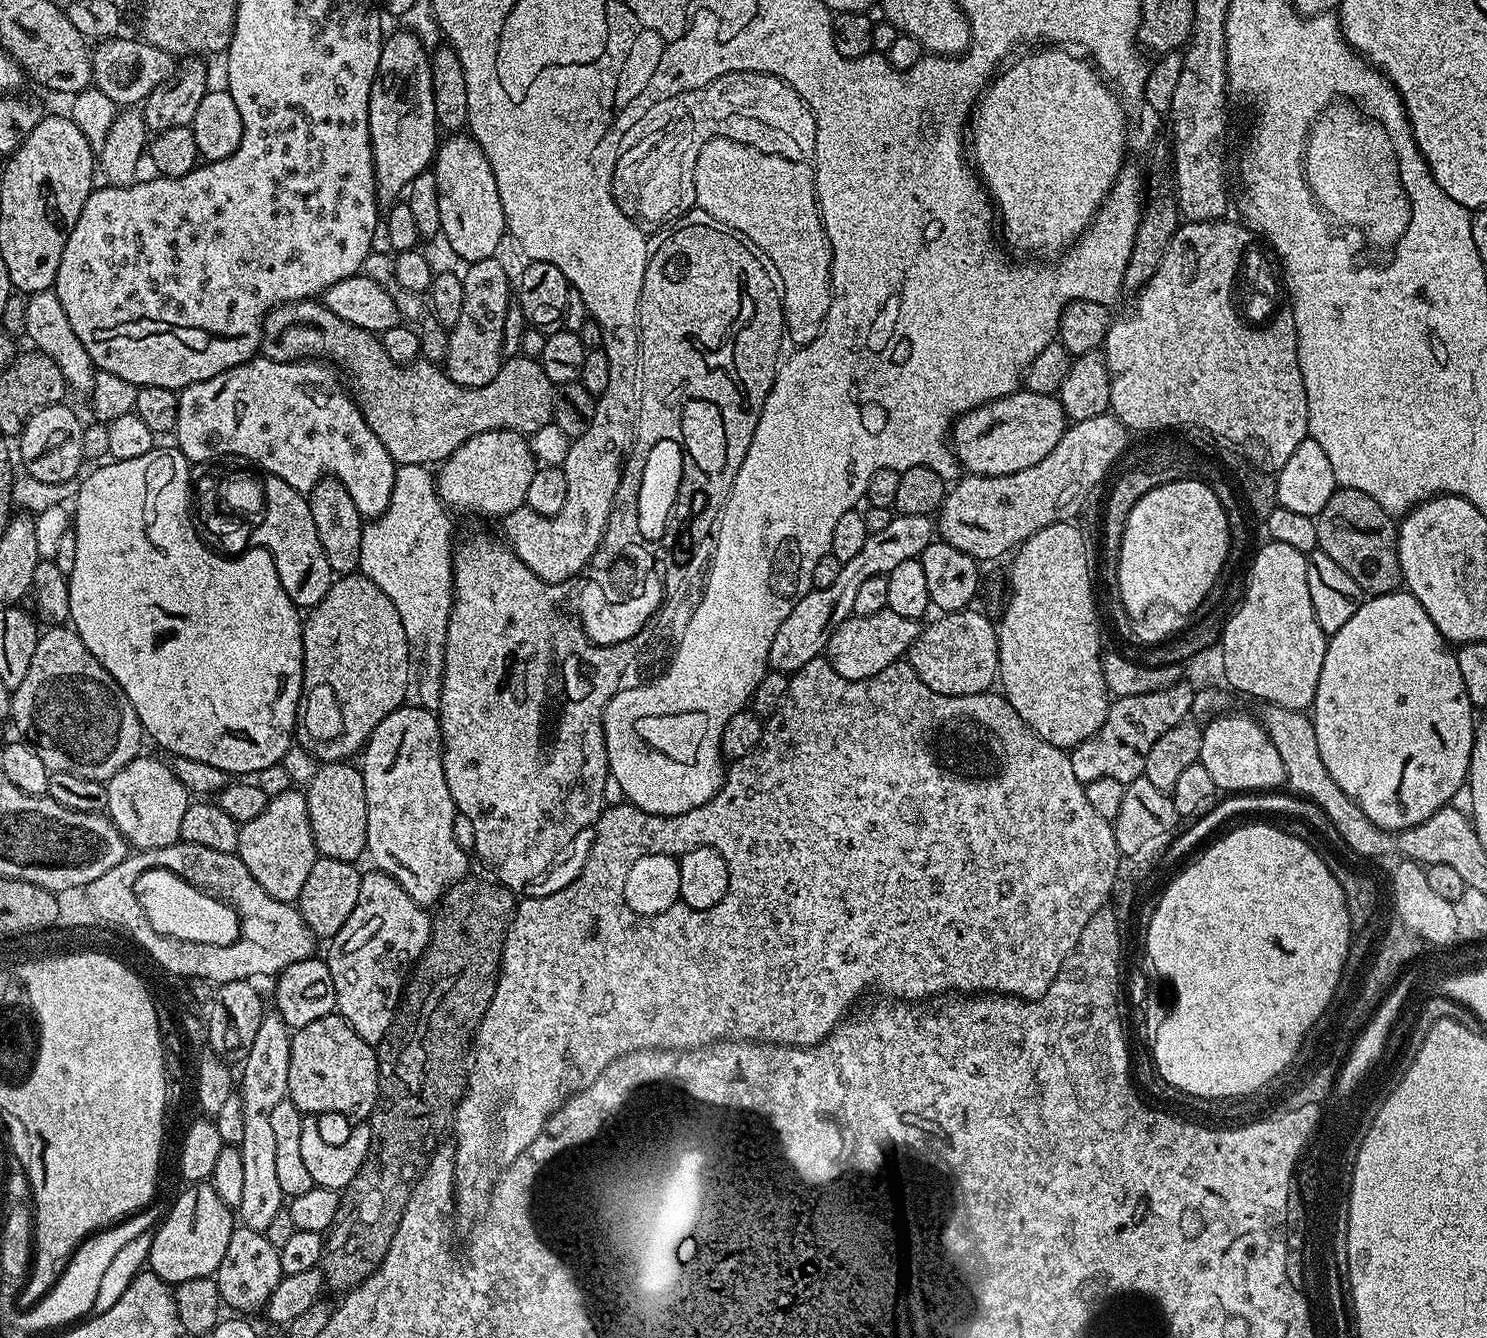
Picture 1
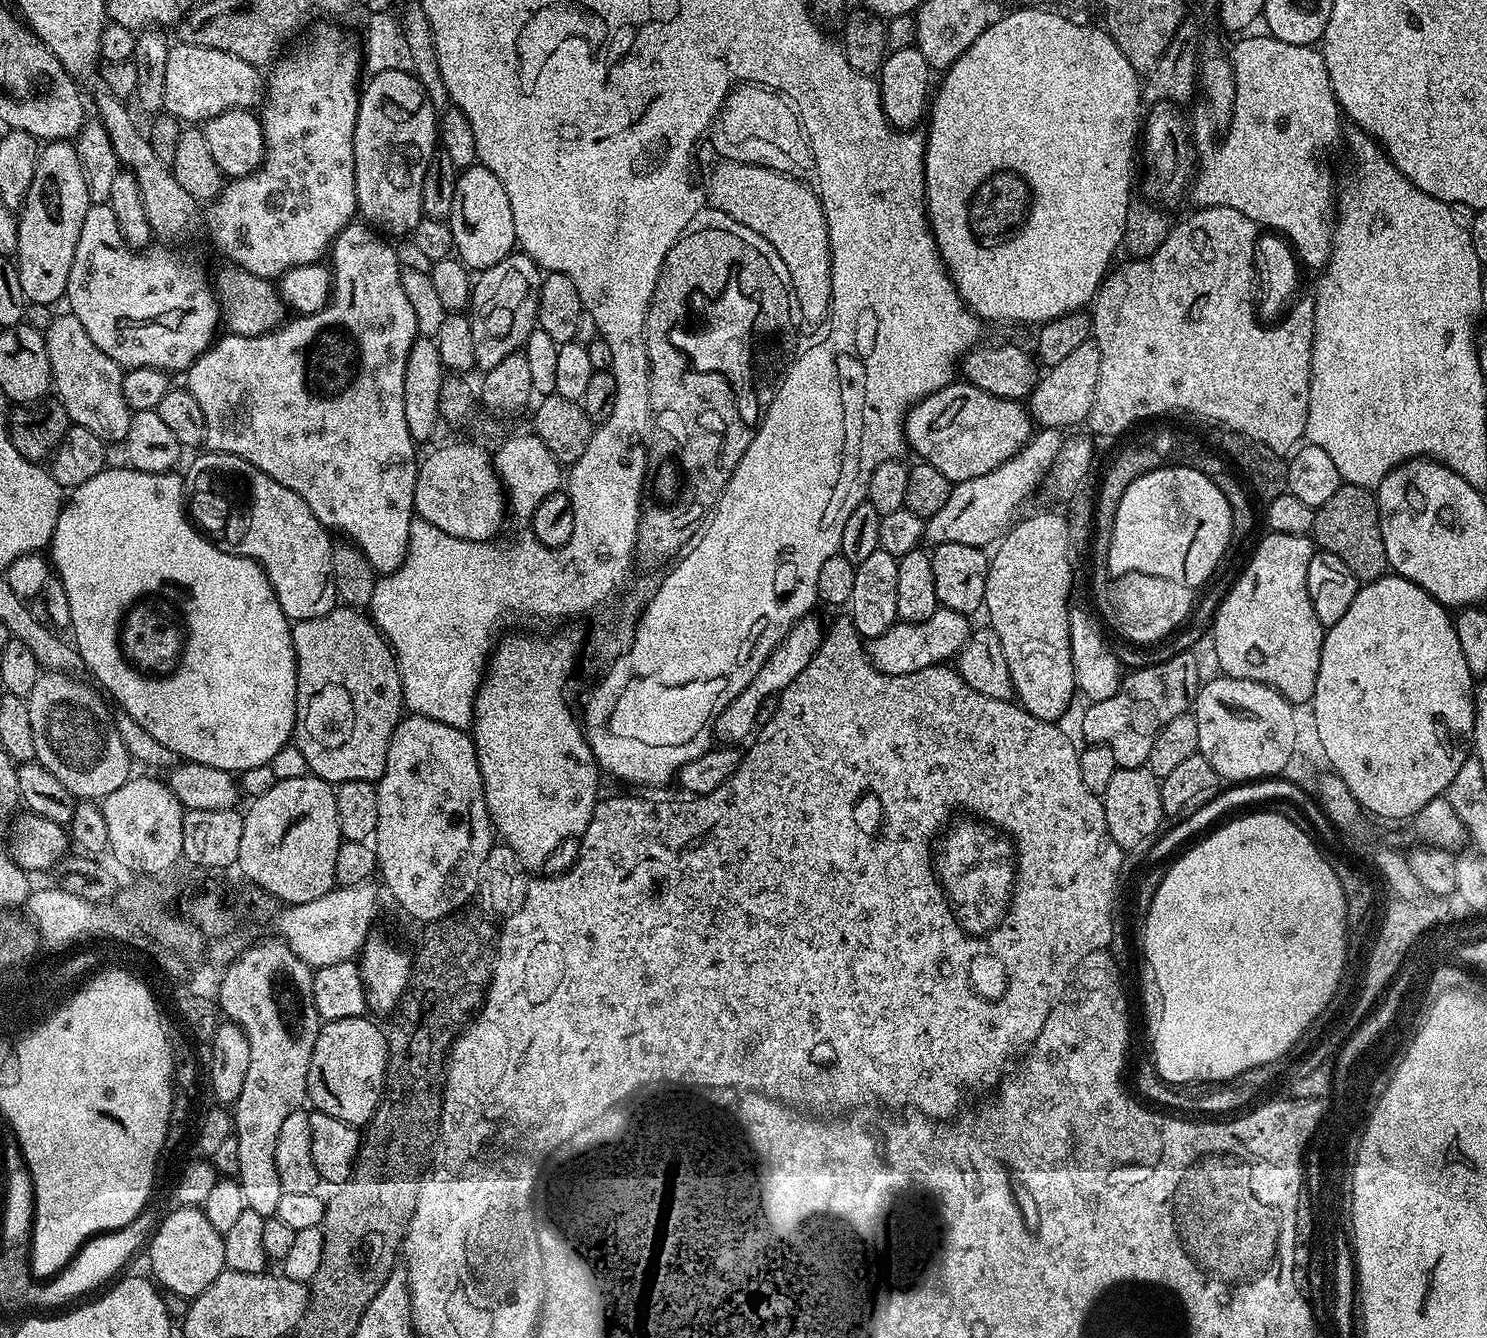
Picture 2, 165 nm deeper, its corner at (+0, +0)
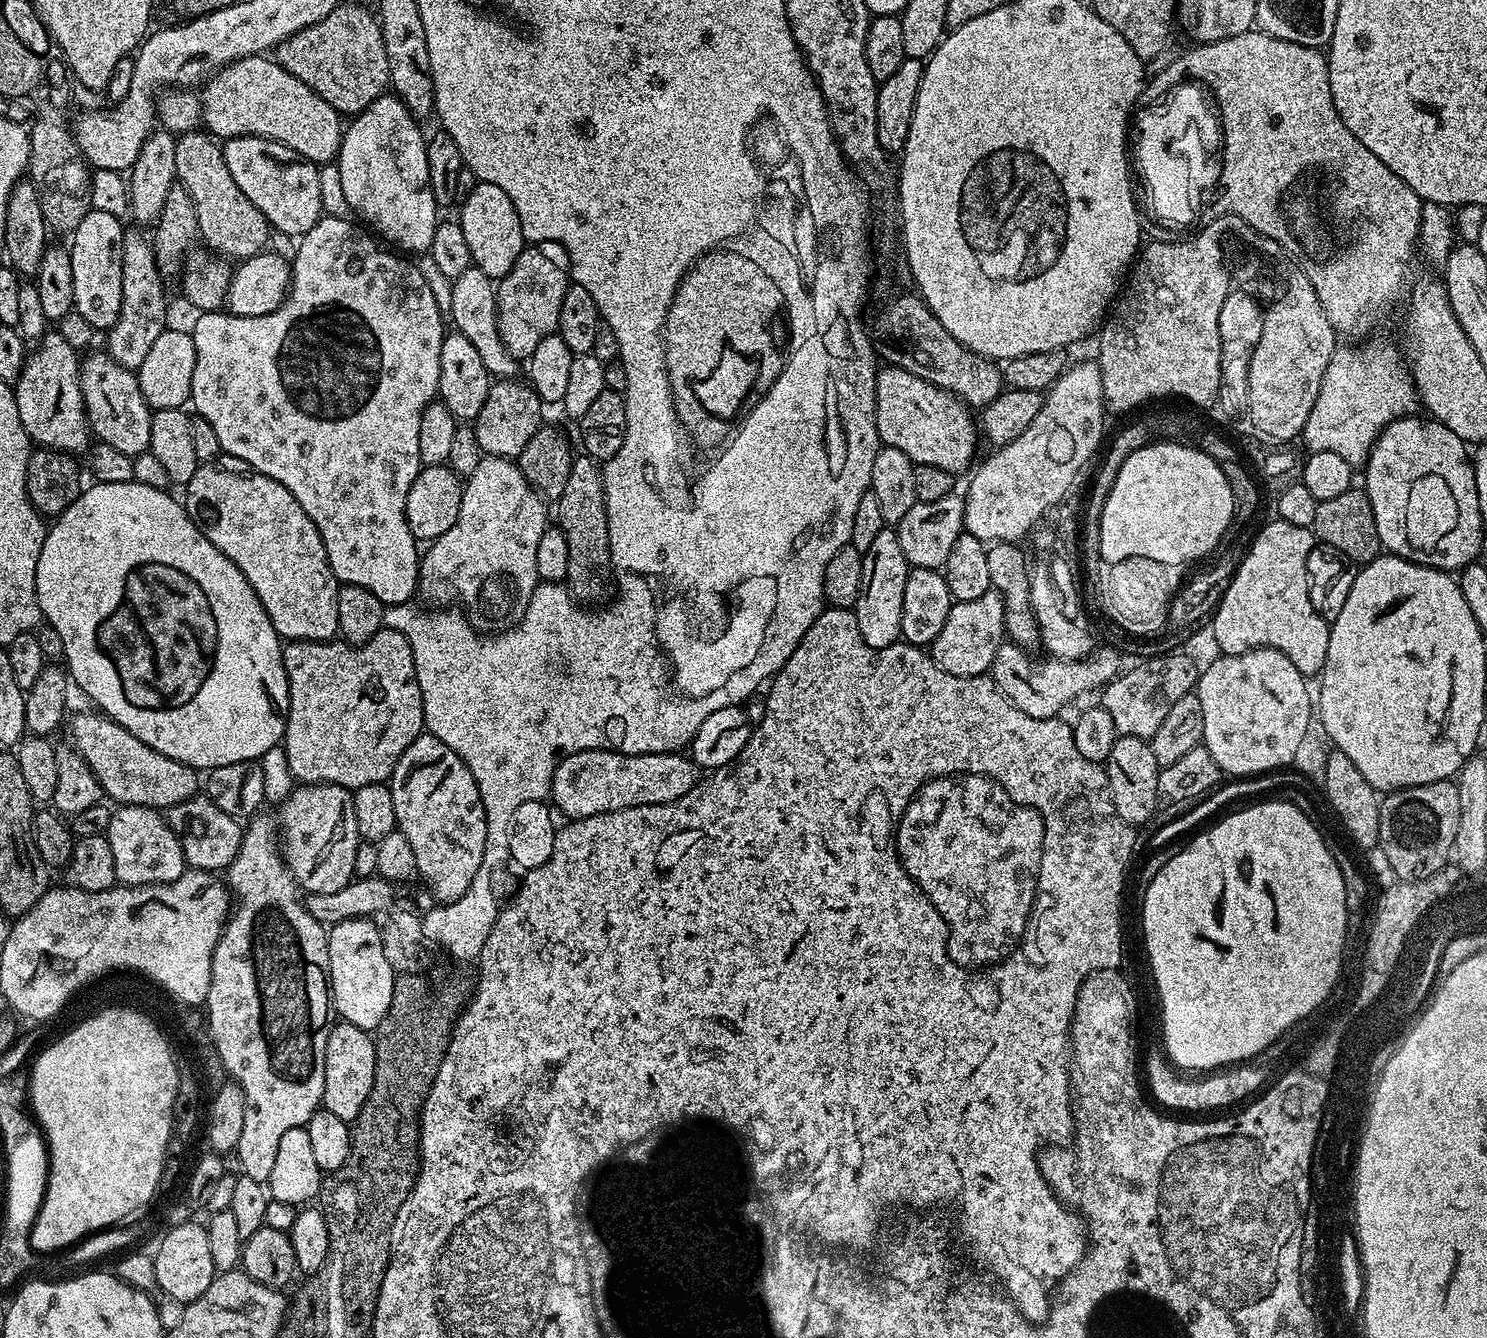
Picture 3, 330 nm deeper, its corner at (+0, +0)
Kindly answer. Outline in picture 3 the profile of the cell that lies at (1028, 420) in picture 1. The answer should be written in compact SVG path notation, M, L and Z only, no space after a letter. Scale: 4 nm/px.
M891 366L877 371L876 429L881 445L902 450L902 454L906 454L906 458L910 458L915 465L938 466L938 470L953 474L967 473L977 459L978 424L971 414L969 405L953 392L918 378L918 374Z

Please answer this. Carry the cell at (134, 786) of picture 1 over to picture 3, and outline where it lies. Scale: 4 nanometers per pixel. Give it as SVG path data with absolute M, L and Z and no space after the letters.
M133 804L117 807L106 835L110 850L114 850L114 870L121 885L170 883L186 871L182 846L167 819L155 808Z

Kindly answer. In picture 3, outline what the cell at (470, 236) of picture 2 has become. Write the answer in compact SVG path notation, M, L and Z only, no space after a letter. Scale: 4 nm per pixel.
M477 183L476 189L463 197L458 215L458 223L462 226L462 235L470 245L472 263L482 274L486 274L493 282L499 282L518 262L518 258L526 247L522 234L522 222L518 218L518 210L514 210L514 202L499 186Z

